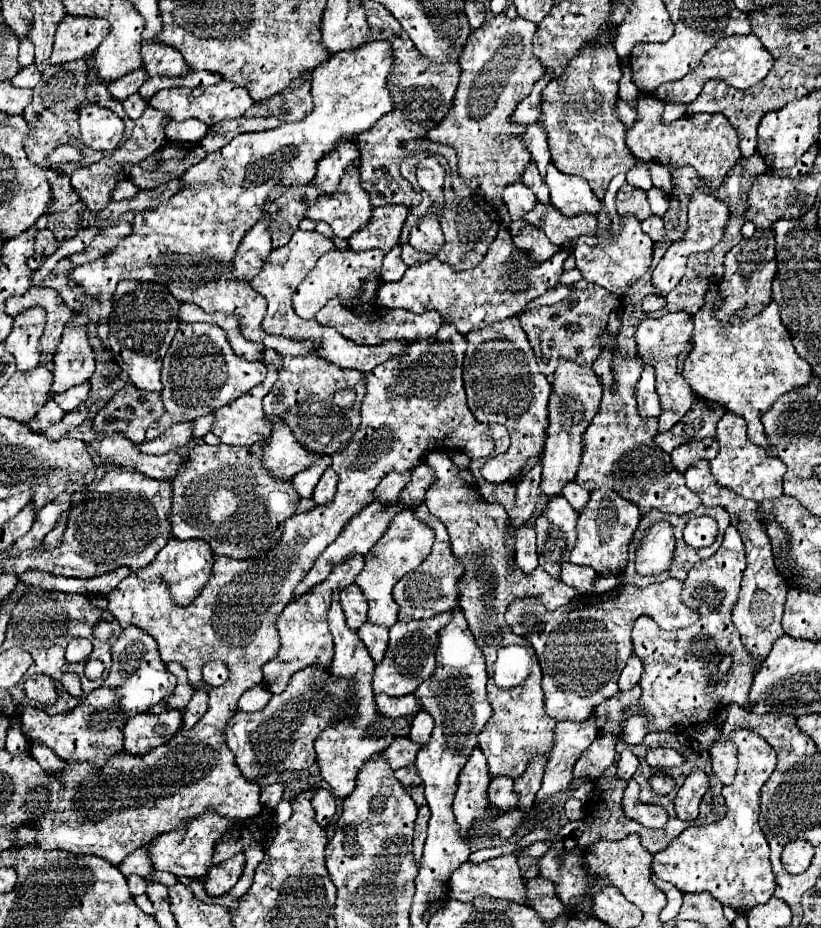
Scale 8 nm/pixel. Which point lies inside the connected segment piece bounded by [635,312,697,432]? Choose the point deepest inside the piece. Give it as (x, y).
(659, 340)

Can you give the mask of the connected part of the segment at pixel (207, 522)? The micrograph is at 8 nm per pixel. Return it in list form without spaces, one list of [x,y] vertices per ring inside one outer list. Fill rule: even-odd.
[[[265,442],[251,446],[209,446],[197,444],[189,450],[185,458],[185,466],[173,478],[173,510],[169,514],[173,536],[177,540],[199,538],[205,540],[215,556],[229,556],[237,560],[255,558],[259,552],[277,546],[283,524],[297,510],[297,502],[301,500],[293,488],[291,480],[277,480],[261,462]]]

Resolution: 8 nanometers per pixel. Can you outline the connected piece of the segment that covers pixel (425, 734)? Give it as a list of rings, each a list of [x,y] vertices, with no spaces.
[[[419,710],[415,716],[413,716],[413,722],[411,722],[411,730],[409,730],[409,738],[417,744],[425,744],[431,736],[431,730],[433,730],[433,718],[429,712],[425,710]]]

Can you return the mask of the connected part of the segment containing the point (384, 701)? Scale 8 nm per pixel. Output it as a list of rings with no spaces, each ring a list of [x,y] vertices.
[[[377,694],[375,702],[379,706],[379,712],[383,716],[389,716],[389,718],[413,716],[417,712],[417,700],[415,700],[413,694],[399,696],[399,698],[393,698],[393,696],[387,696],[387,694]]]

